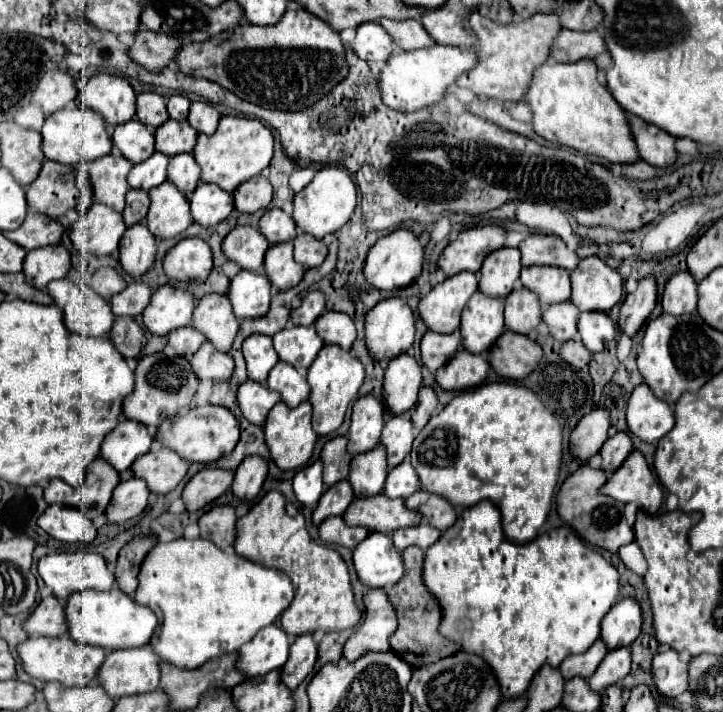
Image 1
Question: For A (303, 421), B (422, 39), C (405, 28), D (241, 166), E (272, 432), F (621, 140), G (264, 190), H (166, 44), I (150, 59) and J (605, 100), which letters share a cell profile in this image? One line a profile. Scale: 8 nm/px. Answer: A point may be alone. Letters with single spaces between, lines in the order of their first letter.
A E
B C
D
F J
G
H I

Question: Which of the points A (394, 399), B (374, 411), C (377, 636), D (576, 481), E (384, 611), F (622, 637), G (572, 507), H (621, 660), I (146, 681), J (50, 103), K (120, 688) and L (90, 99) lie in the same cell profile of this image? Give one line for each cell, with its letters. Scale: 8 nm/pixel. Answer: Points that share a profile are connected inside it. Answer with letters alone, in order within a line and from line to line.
A
B
C E
D G
F
H
I K
J
L

